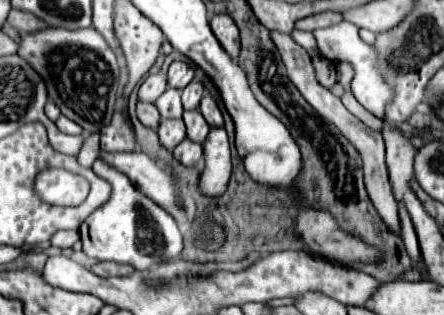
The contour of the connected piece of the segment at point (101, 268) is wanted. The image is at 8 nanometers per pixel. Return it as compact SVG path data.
M96 262L90 268L96 276L130 276L134 272L132 266L128 264L116 264L116 262Z

